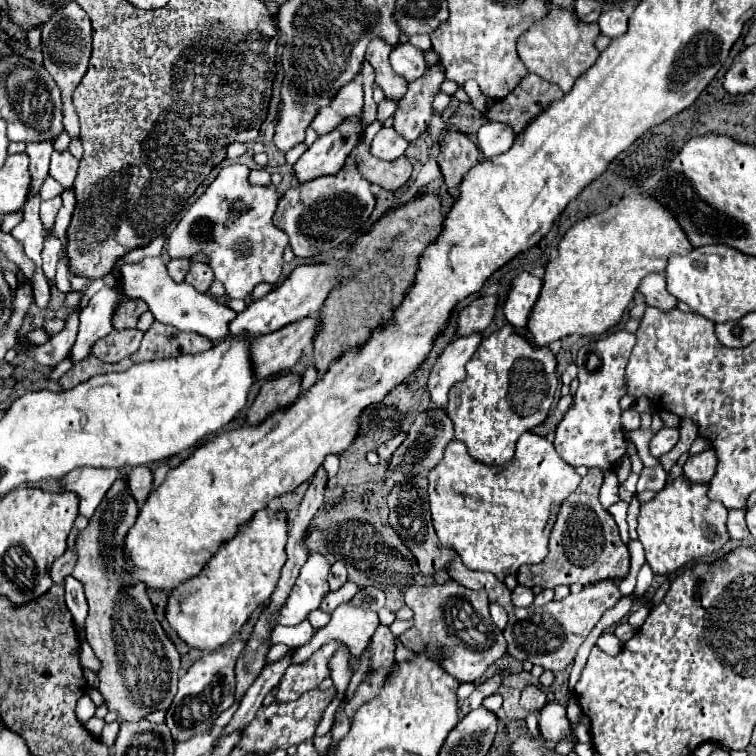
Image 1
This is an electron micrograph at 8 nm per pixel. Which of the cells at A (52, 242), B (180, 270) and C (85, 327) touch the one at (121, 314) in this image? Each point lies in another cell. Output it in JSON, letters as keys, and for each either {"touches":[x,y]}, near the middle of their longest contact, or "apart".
{"A":"apart","B":"apart","C":{"touches":[114,312]}}

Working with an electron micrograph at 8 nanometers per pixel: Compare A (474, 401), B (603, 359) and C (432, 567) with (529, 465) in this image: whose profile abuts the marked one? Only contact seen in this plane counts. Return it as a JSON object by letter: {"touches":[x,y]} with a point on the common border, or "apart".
{"A":{"touches":[487,463]},"B":{"touches":[561,457]},"C":{"touches":[432,520]}}

